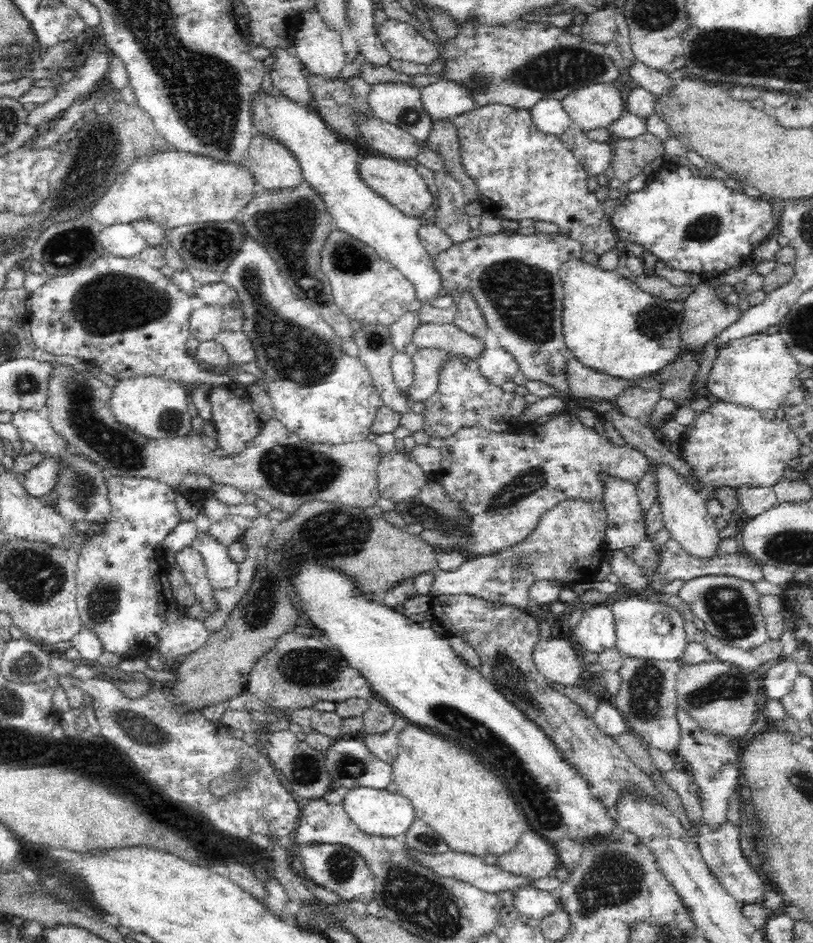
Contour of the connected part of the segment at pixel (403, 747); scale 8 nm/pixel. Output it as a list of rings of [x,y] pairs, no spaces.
[[[409,722],[398,733],[398,742],[396,758],[391,762],[392,782],[397,785],[397,792],[411,800],[417,817],[440,834],[452,851],[471,853],[482,859],[487,855],[502,855],[511,852],[520,836],[531,829],[523,808],[512,798],[513,793],[506,788],[502,776],[494,774],[492,766],[482,764],[472,750],[460,746],[456,739]]]

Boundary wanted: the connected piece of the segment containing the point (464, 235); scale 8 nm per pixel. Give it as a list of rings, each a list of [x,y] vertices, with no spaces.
[[[446,170],[434,171],[433,183],[438,187],[434,222],[444,229],[453,244],[462,244],[470,239],[473,230],[468,223],[466,204],[462,185]]]

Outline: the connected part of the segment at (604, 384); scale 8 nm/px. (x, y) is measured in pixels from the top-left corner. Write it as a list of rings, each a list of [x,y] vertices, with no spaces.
[[[570,356],[565,369],[571,395],[587,397],[596,401],[606,400],[612,403],[631,384],[630,380],[620,379],[597,372],[584,366],[574,356]]]

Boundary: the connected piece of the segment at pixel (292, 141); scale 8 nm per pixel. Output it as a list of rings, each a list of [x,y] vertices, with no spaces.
[[[258,92],[253,102],[253,121],[257,132],[276,137],[294,153],[300,163],[303,179],[323,198],[327,211],[336,221],[335,228],[371,246],[378,255],[396,267],[414,285],[414,299],[426,305],[425,302],[440,298],[442,277],[433,263],[434,258],[417,235],[418,228],[427,222],[420,217],[404,214],[368,186],[359,173],[358,144],[340,139],[335,131],[327,127],[318,112],[309,111],[283,94]]]

